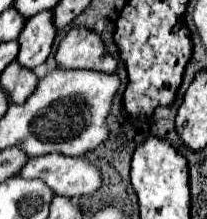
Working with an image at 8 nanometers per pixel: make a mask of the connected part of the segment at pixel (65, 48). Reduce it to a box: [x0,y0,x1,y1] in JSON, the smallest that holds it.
[56,27,118,73]

